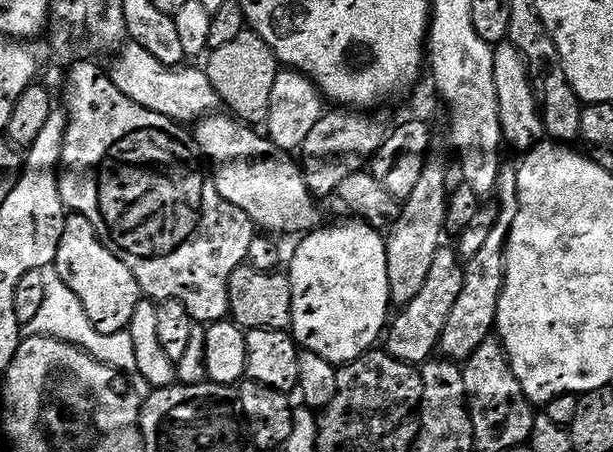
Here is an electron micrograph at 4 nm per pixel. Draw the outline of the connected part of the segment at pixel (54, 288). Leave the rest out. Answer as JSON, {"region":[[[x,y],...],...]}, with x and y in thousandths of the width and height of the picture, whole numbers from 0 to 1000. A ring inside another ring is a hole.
{"region":[[[80,591],[70,597],[70,606],[75,617],[72,677],[69,688],[62,688],[62,697],[55,697],[55,706],[49,706],[49,715],[36,721],[38,743],[96,746],[101,754],[113,754],[116,763],[139,772],[152,794],[166,801],[168,808],[181,808],[184,816],[194,816],[209,836],[210,852],[223,874],[240,872],[245,854],[238,847],[238,838],[232,838],[225,821],[225,794],[219,794],[219,750],[212,750],[206,732],[186,741],[166,741],[153,723],[153,715],[147,715],[134,670],[124,659],[121,644],[114,644],[114,635],[101,626],[90,593]]]}

